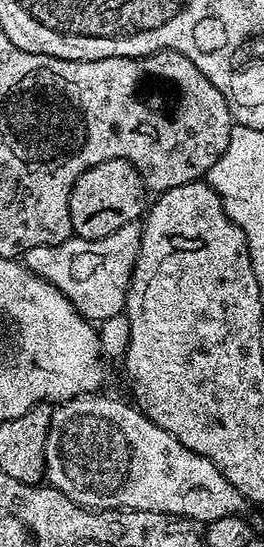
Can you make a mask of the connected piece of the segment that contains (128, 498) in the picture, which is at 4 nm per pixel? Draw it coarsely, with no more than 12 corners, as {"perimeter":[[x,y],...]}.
{"perimeter":[[133,404],[53,410],[45,480],[85,509],[209,523],[248,501]]}

